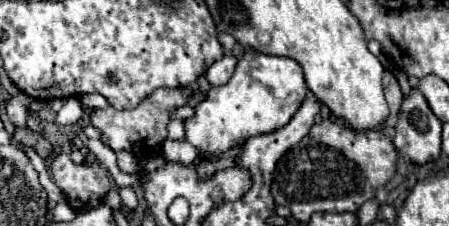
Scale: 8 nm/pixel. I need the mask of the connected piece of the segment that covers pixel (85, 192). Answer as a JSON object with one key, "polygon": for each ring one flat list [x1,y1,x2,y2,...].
{"polygon":[[59,153,51,159,49,167,55,185,63,191,73,209,99,207,105,195,113,189,109,171,97,161,75,165,67,153]]}

